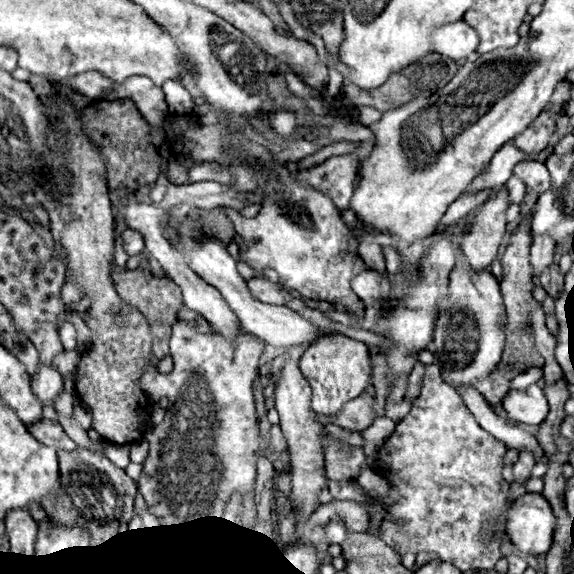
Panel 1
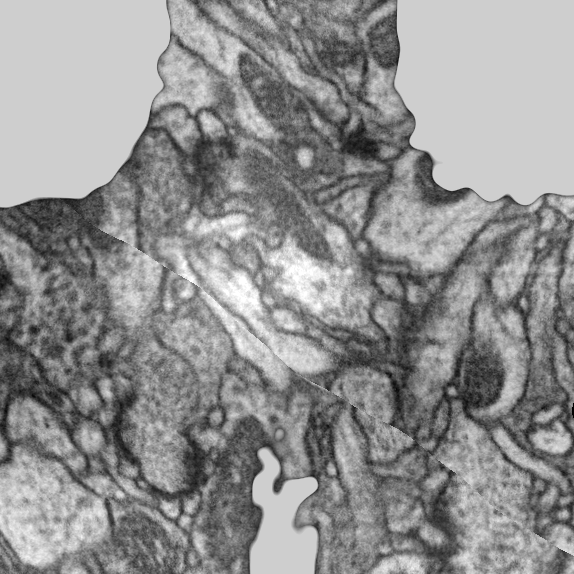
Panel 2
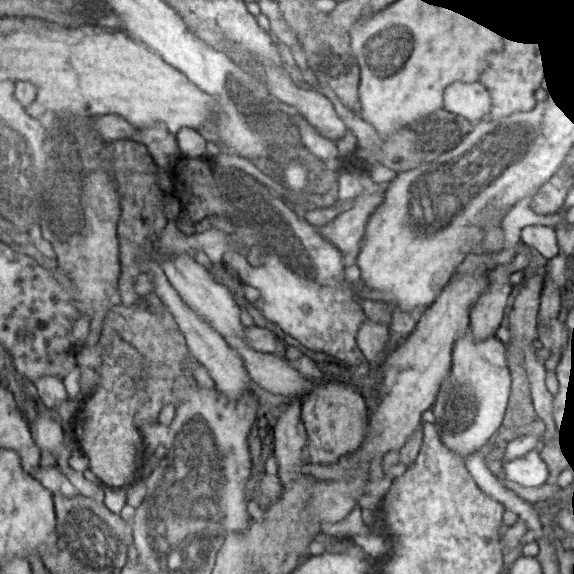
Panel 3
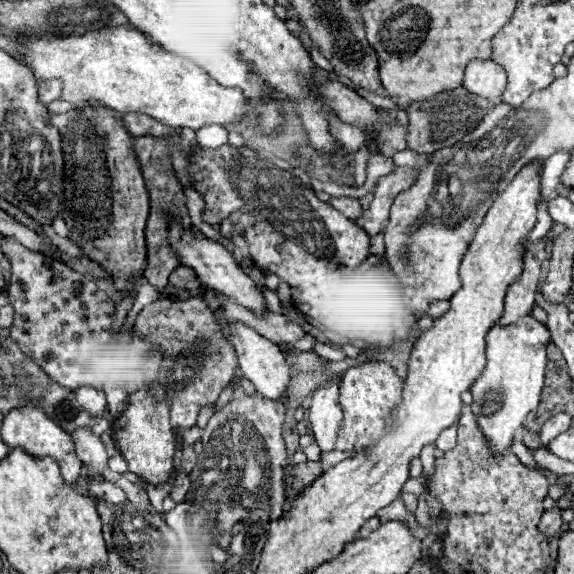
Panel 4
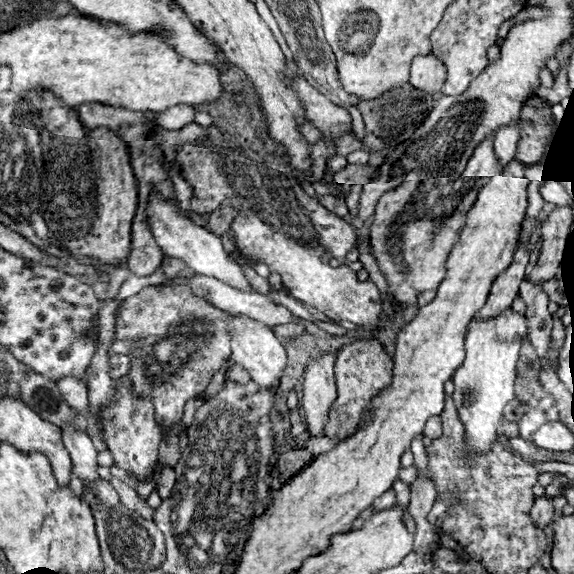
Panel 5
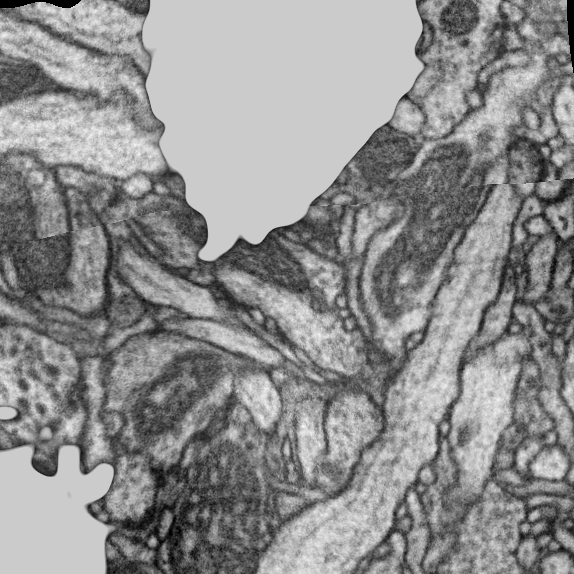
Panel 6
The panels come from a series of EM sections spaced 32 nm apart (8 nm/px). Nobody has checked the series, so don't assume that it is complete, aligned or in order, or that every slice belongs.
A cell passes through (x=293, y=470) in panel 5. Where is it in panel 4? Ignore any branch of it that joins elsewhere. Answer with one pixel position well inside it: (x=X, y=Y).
(x=309, y=471)

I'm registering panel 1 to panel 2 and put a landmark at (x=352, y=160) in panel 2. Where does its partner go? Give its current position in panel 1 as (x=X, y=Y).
(x=336, y=125)

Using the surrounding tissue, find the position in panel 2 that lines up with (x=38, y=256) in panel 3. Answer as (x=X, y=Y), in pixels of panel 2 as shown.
(x=73, y=263)

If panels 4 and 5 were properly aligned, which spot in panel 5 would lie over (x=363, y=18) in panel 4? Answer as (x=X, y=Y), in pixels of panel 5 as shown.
(x=324, y=18)

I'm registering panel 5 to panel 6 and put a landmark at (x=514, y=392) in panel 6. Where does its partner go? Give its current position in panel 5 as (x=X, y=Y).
(x=512, y=370)

